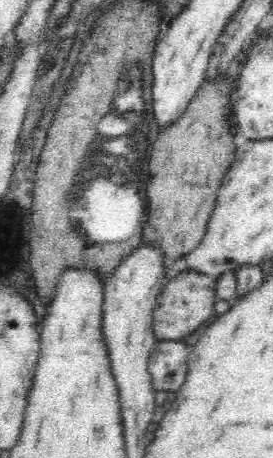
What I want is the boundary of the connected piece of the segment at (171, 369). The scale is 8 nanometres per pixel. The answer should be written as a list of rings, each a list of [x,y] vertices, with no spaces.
[[[184,340],[178,341],[156,341],[150,354],[148,371],[151,375],[151,382],[156,392],[166,391],[171,395],[178,391],[178,388],[184,383],[186,377],[186,367],[188,367],[189,347]]]

